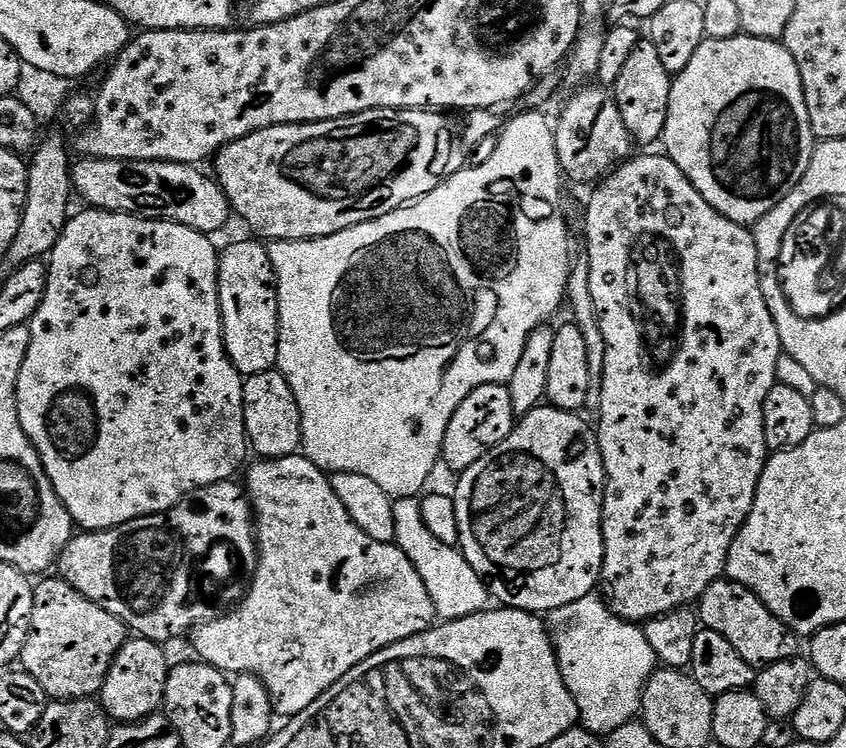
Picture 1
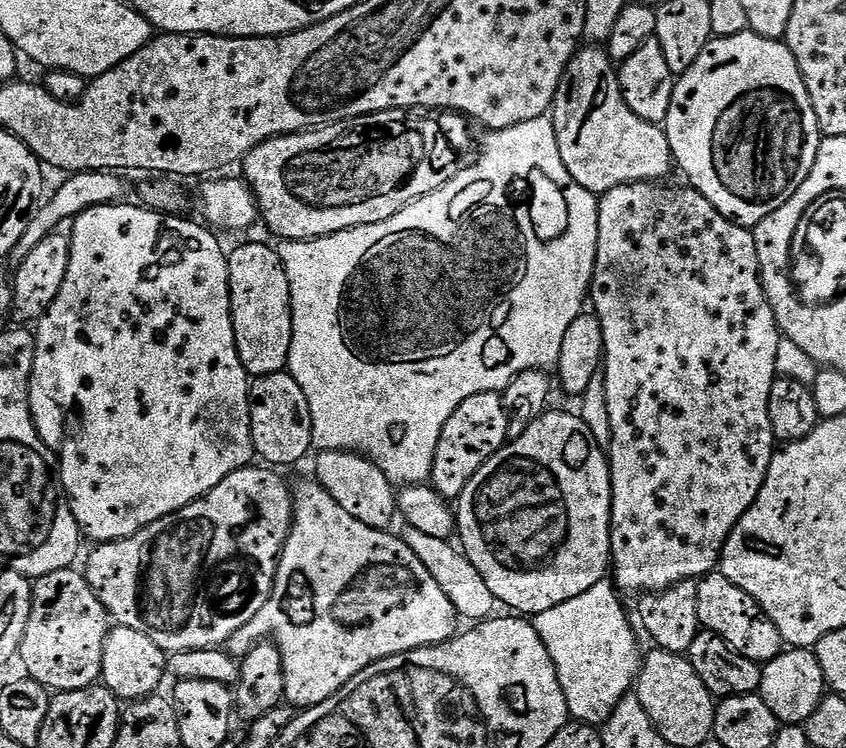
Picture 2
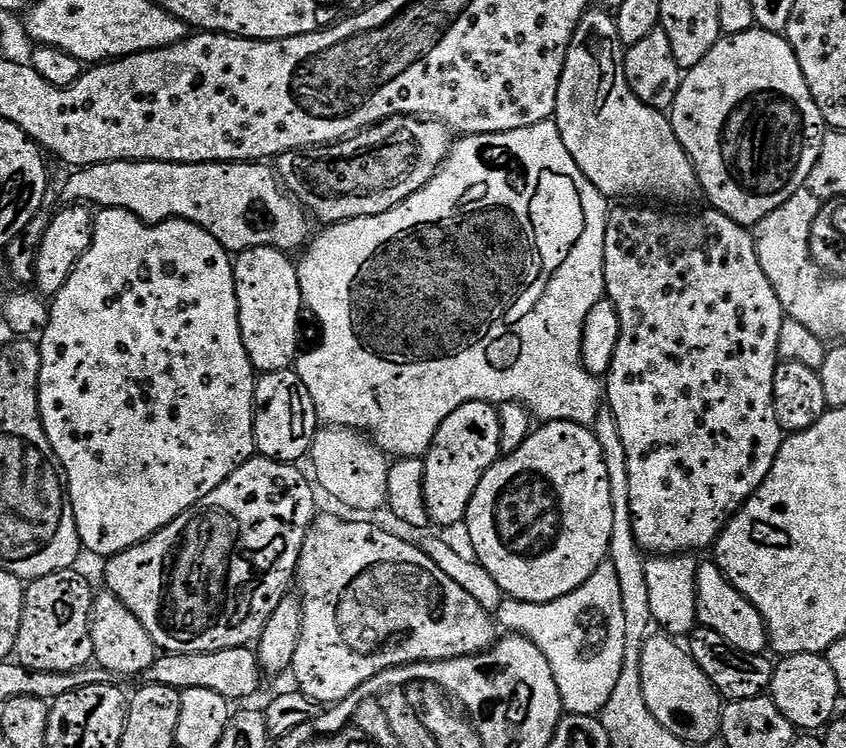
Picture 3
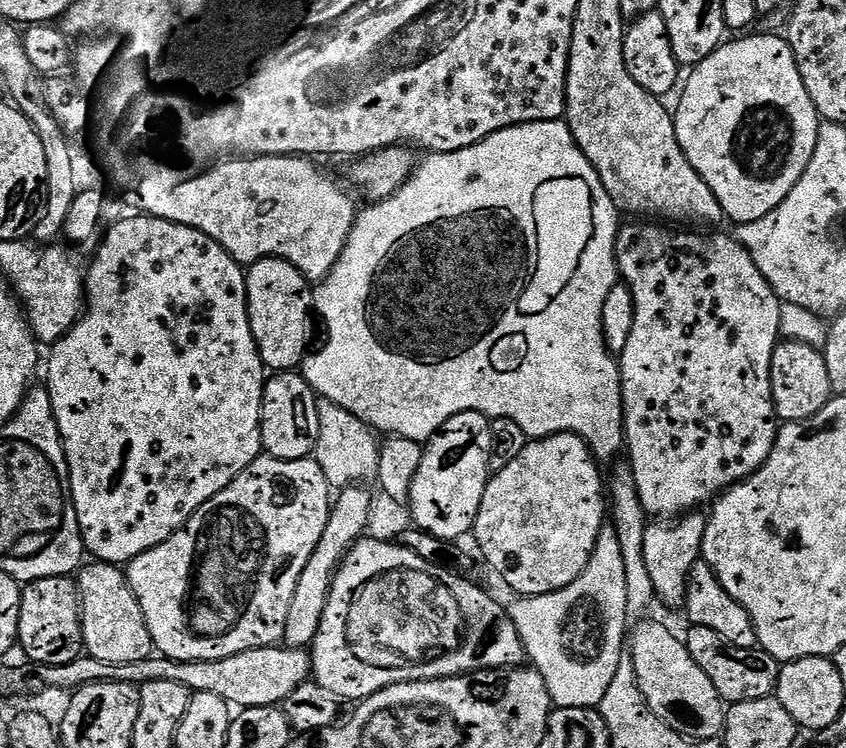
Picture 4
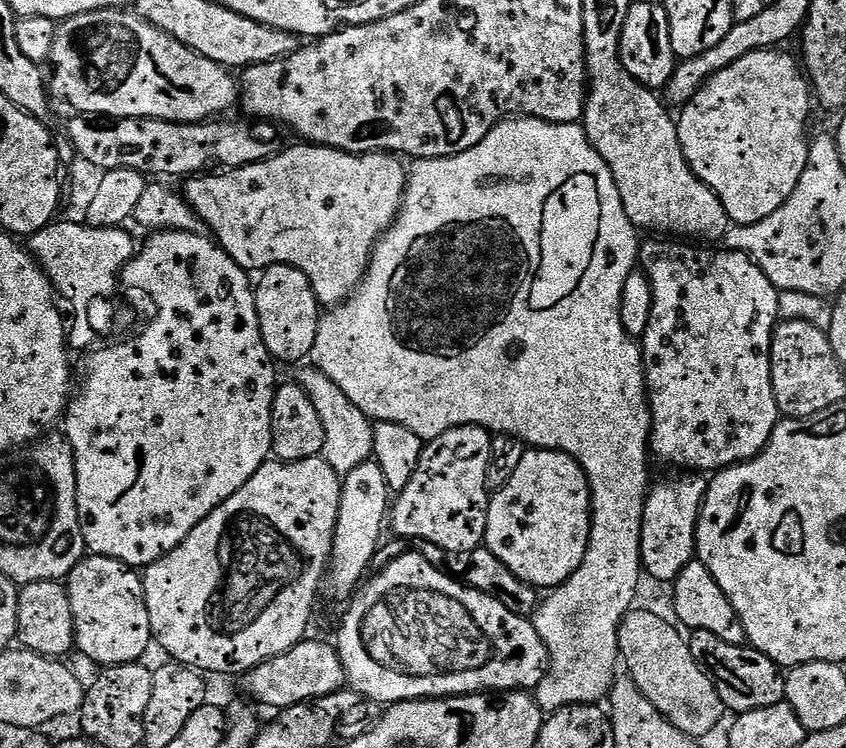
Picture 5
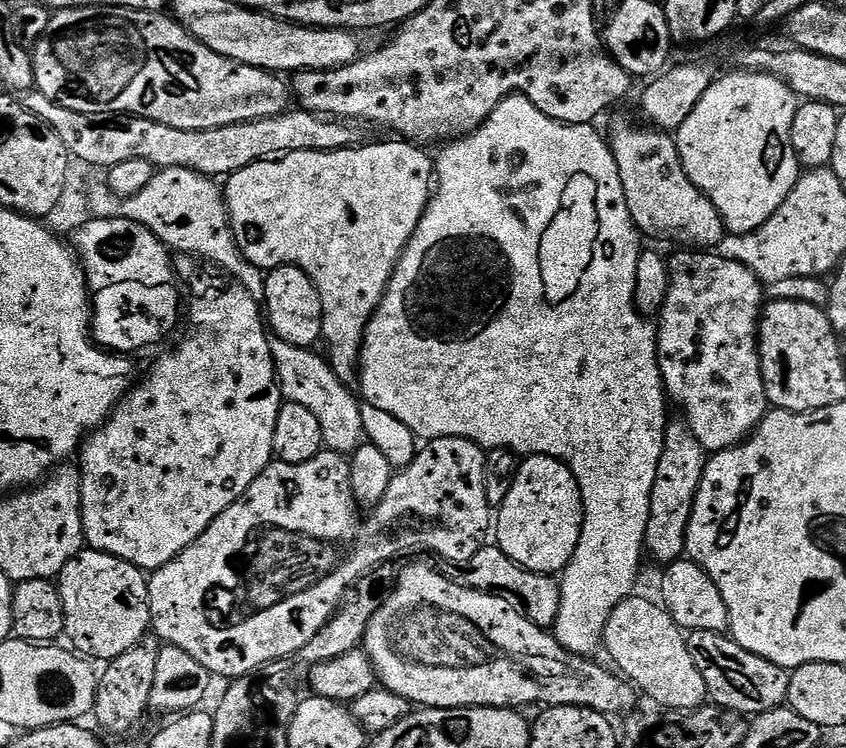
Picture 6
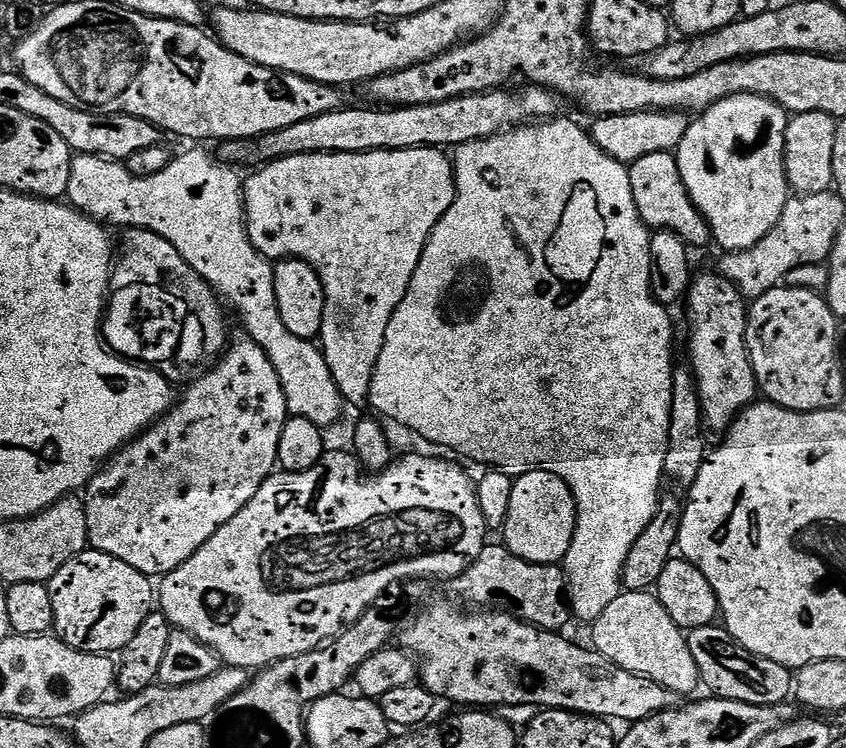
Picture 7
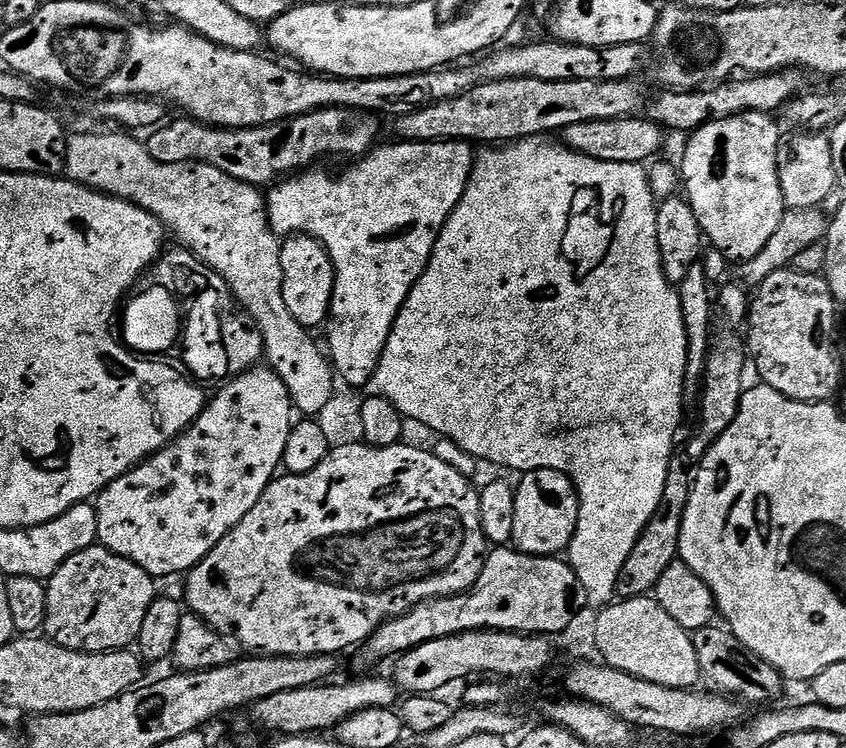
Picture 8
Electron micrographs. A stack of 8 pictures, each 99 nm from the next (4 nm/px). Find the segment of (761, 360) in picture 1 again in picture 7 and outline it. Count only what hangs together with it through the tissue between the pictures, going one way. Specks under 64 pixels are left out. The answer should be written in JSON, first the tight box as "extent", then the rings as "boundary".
{"extent":[686,272,758,434],"boundary":[[[704,272],[701,276],[699,273],[688,289],[686,305],[688,320],[692,323],[688,356],[692,359],[690,367],[700,392],[705,429],[709,433],[724,434],[732,427],[732,421],[757,399],[758,385],[744,341],[748,321],[746,301],[736,285],[725,276],[712,272]]]}

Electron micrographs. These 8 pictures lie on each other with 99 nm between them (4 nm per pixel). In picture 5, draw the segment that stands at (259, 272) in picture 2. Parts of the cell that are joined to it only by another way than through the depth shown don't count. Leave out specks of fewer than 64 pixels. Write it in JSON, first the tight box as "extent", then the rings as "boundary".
{"extent":[254,264,322,364],"boundary":[[[271,264],[270,267],[263,269],[259,273],[260,281],[257,279],[254,284],[254,291],[256,294],[256,309],[258,310],[258,326],[262,330],[262,342],[266,342],[266,350],[271,354],[273,361],[281,362],[280,360],[285,360],[286,363],[292,364],[295,360],[307,361],[312,355],[312,347],[316,341],[316,331],[320,325],[322,319],[322,305],[319,300],[317,300],[314,290],[310,286],[310,282],[306,278],[306,274],[302,274],[302,270],[298,270],[294,266],[286,266],[285,264]]]}

